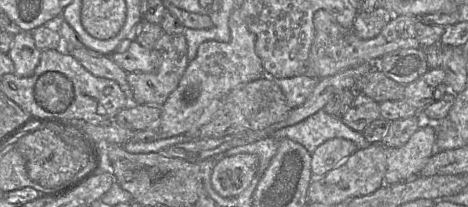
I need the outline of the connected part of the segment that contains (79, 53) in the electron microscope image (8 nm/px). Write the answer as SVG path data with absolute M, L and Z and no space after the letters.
M66 48L79 63L96 77L107 78L118 83L127 98L132 102L132 91L127 81L127 72L117 65L111 56L94 57L86 48Z

